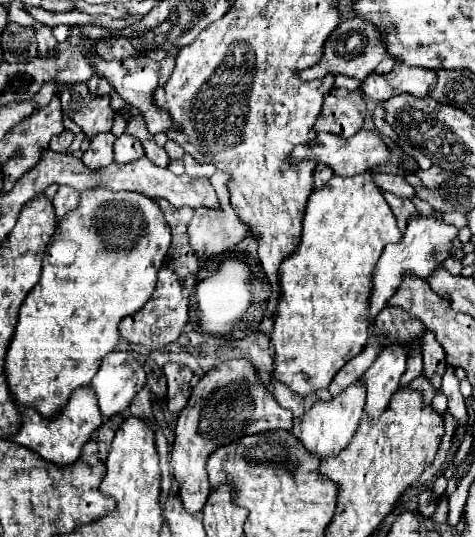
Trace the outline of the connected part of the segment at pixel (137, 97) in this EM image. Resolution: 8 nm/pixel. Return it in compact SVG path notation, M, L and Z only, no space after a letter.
M73 25L69 27L69 37L67 41L71 43L71 47L83 51L83 55L87 55L89 63L93 65L93 71L107 79L111 83L111 87L123 97L125 103L129 103L131 107L139 109L145 117L145 123L147 123L147 129L155 135L155 133L165 133L169 127L171 127L171 117L167 113L163 113L163 109L159 109L155 103L153 103L153 91L157 89L157 79L149 79L149 75L159 75L159 63L153 61L153 59L147 59L147 57L131 57L131 59L119 59L119 61L105 61L101 59L95 51L93 51L93 45L89 43L89 39L85 37L83 33L83 27L81 25Z

